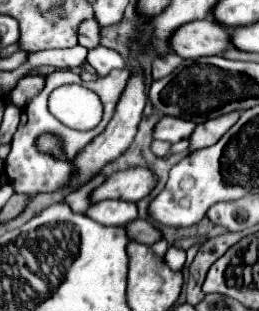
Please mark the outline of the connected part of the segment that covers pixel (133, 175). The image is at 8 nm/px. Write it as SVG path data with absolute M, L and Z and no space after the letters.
M147 168L115 172L89 194L89 200L91 200L91 204L109 200L109 198L137 202L137 200L145 198L153 190L155 184L157 184L157 176Z

